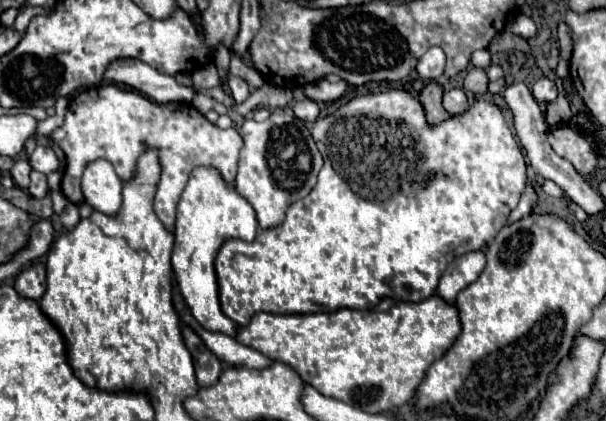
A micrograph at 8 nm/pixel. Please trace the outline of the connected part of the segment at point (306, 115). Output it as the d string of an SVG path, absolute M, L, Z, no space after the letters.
M294 88L294 114L304 122L314 122L320 114L318 104L310 100L302 88Z

